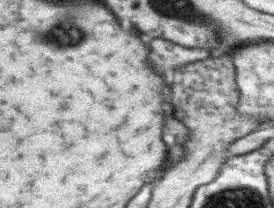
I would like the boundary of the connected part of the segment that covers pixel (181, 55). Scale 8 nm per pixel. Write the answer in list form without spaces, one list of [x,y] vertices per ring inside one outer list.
[[[160,38],[150,39],[148,47],[150,47],[148,65],[152,65],[152,69],[158,75],[164,75],[166,71],[174,71],[174,69],[178,71],[186,63],[202,61],[209,57],[208,49],[198,49],[198,47],[188,49]]]

